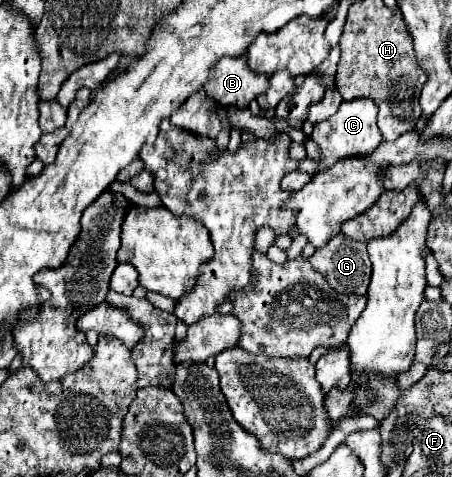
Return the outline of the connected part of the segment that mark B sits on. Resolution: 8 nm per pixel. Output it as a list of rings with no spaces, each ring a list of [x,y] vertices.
[[[226,57],[214,63],[210,79],[204,83],[206,95],[220,105],[248,107],[262,91],[266,91],[268,77],[250,71],[246,57]]]

